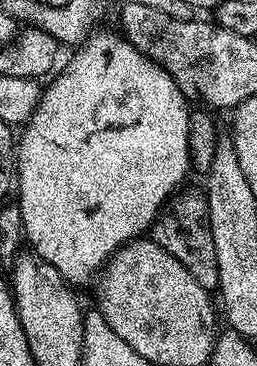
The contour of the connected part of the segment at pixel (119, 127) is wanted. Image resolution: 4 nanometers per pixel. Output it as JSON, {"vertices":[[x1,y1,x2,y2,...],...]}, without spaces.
{"vertices":[[94,31,89,39,74,51,77,53,70,58,69,65,61,73,58,71,49,80,54,79,49,85,47,83,44,85,41,101,27,122,28,124,45,124,45,140,41,140,41,176,33,176,33,192,25,188,19,193,21,217,25,227,23,236,28,247,29,244,33,247,30,248,32,255,38,256,41,260,50,261,55,266,55,270,59,270,61,277,73,286,83,283,85,276,96,277,124,244,144,237,152,229,154,220,161,215,170,197,182,187,180,184,184,182,185,175,191,172,187,142,191,108,190,105,185,105,188,104,187,98,177,89,177,83,173,80,172,74,149,56,136,51,131,41,126,40,124,35,116,31,115,33,101,31]]}

